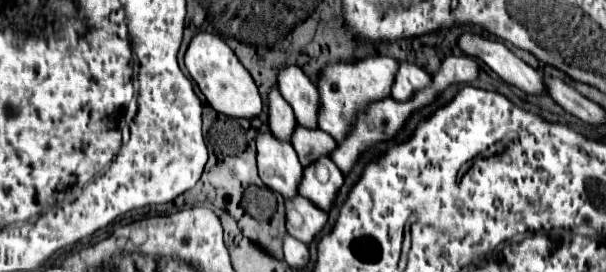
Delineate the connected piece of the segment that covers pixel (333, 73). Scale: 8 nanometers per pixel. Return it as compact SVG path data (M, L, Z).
M366 57L356 63L338 61L336 65L328 65L320 77L320 127L334 139L346 139L350 133L350 119L358 115L358 107L366 107L370 103L378 103L378 99L390 97L390 87L394 83L394 75L398 73L398 61L390 57Z

